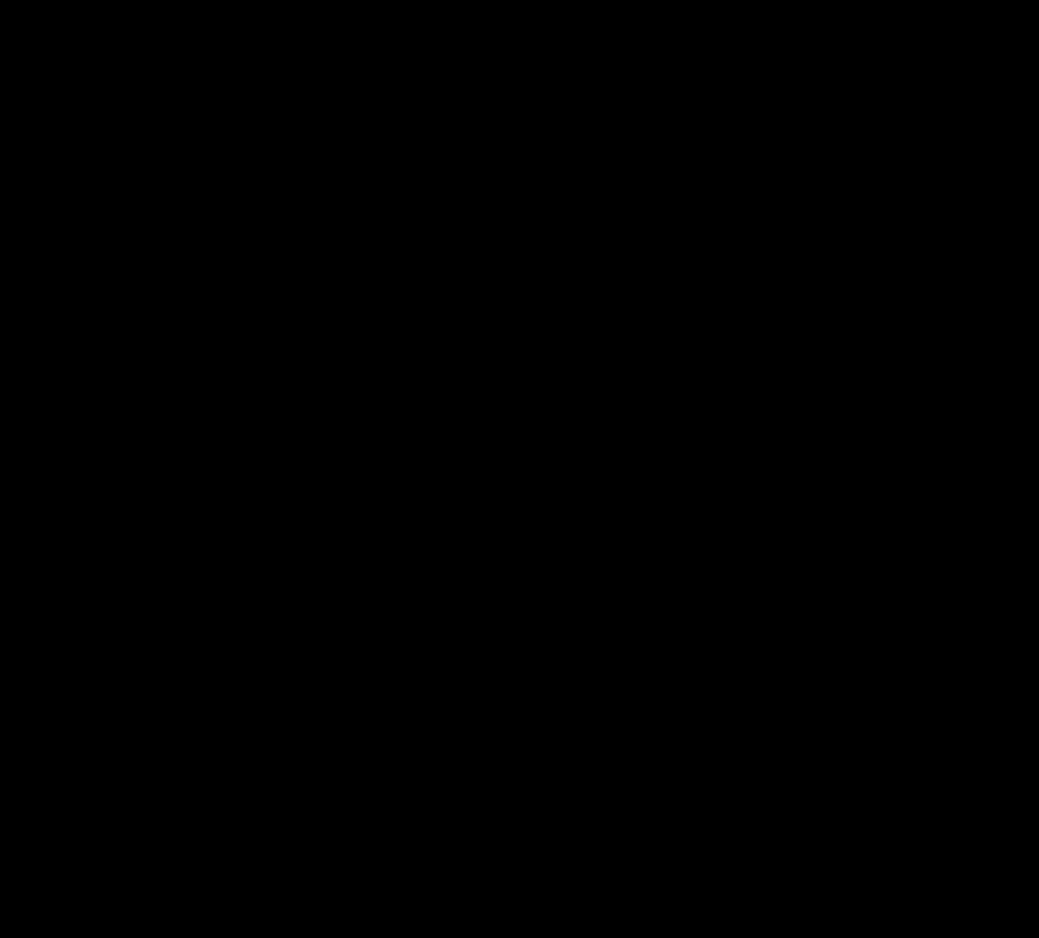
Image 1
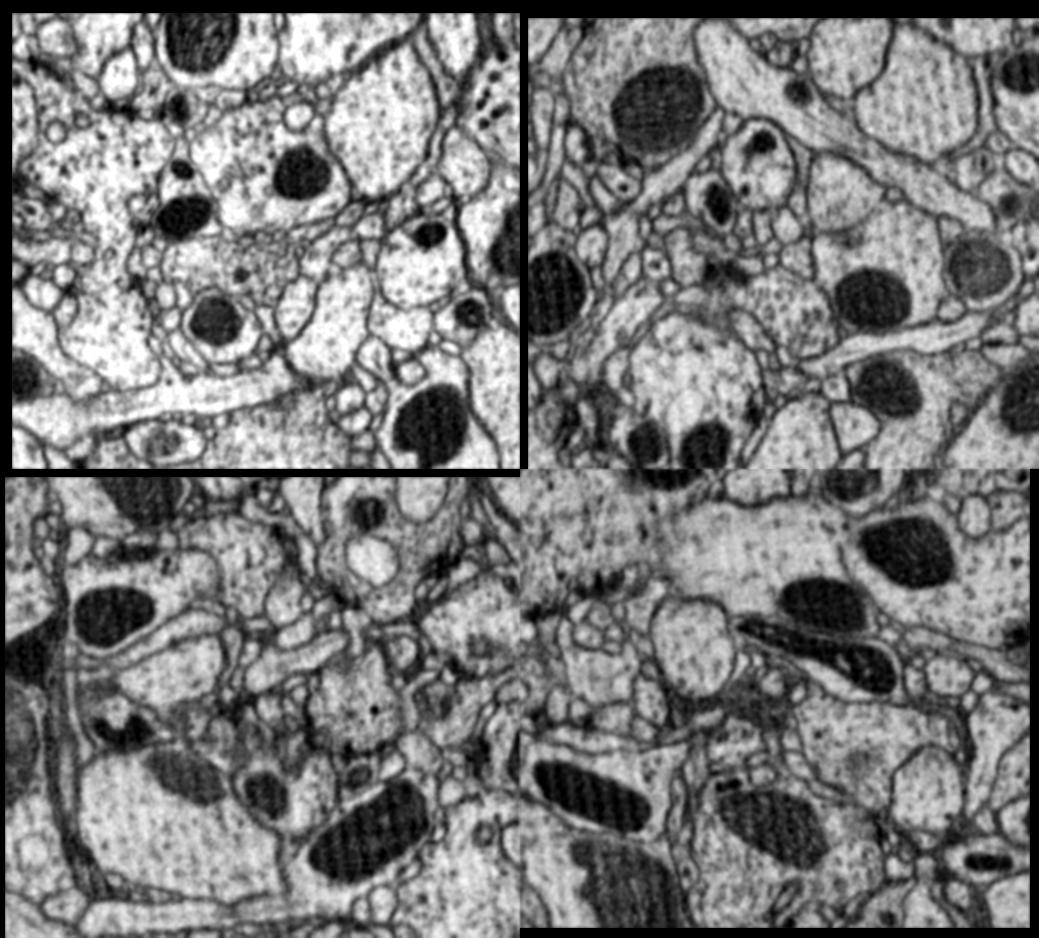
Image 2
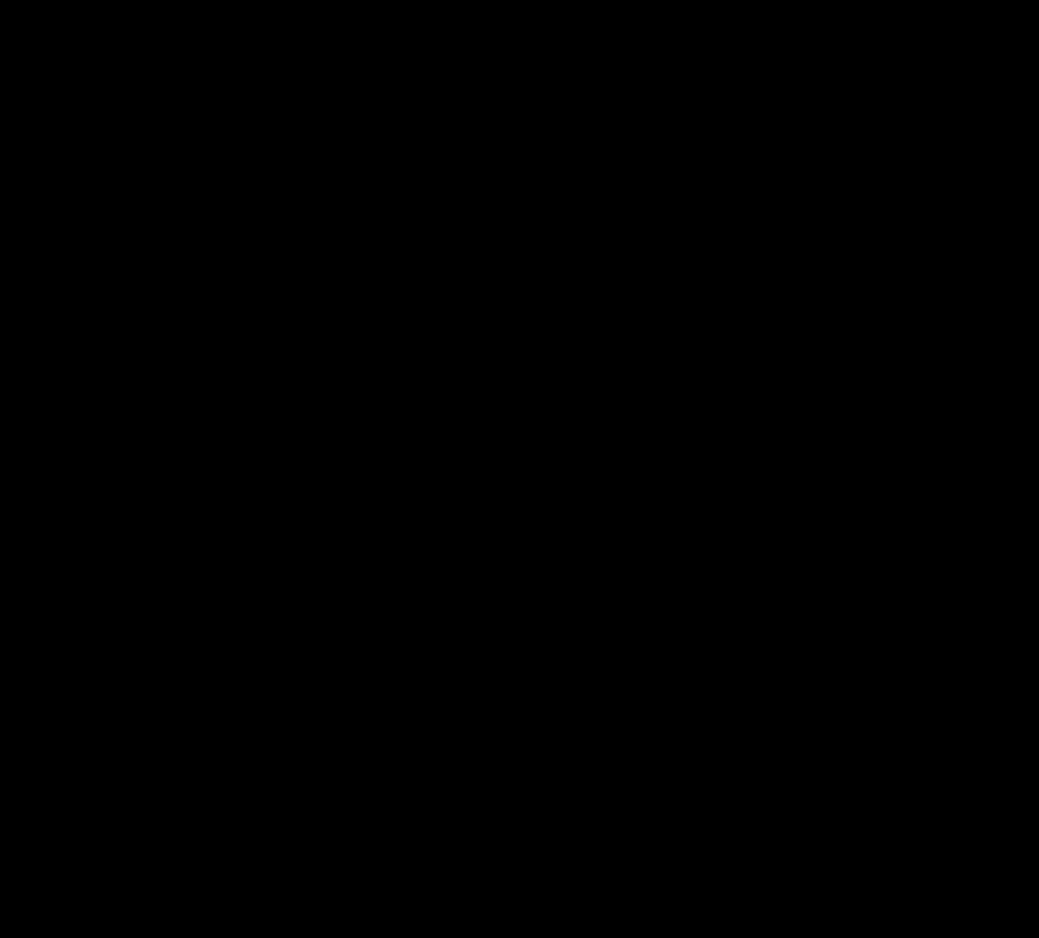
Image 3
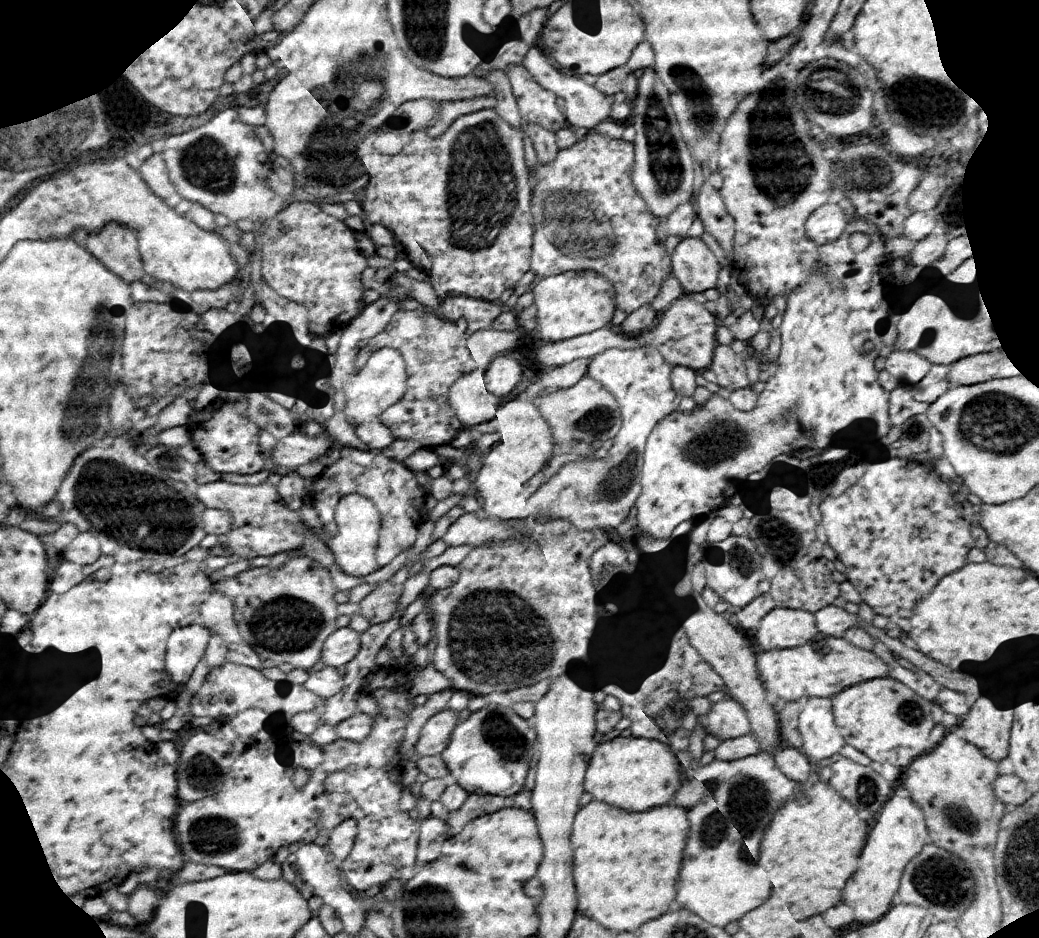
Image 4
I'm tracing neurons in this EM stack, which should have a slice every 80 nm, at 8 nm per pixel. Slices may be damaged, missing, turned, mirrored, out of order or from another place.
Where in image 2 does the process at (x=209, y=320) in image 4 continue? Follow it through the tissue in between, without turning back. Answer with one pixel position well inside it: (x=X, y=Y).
(x=274, y=667)

